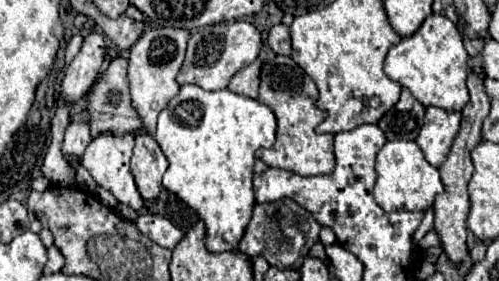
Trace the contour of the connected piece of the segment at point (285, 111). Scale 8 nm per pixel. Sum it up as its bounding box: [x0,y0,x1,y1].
[256,55,334,177]

